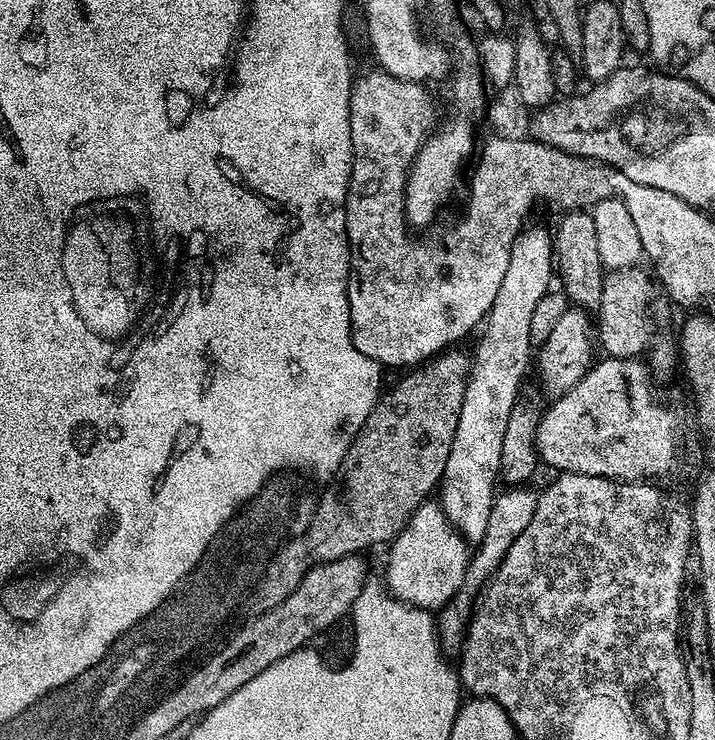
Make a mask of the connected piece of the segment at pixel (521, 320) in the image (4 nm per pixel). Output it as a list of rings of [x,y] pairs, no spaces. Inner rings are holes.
[[[525,227],[510,250],[510,266],[506,266],[506,278],[502,278],[498,298],[494,298],[492,311],[483,321],[484,333],[481,334],[480,341],[476,344],[476,353],[474,351],[471,353],[466,394],[458,416],[458,430],[454,436],[454,446],[450,448],[450,458],[446,462],[444,471],[442,507],[448,519],[456,525],[460,535],[469,542],[479,542],[486,532],[492,501],[498,492],[502,442],[506,433],[506,424],[510,419],[511,411],[521,399],[519,397],[520,383],[523,382],[528,368],[530,372],[530,365],[534,360],[534,345],[530,342],[530,317],[534,314],[534,306],[538,306],[538,301],[554,284],[553,233],[549,229],[547,232],[544,228],[532,227]]]

